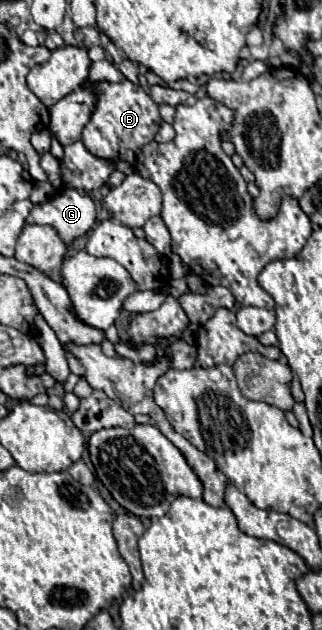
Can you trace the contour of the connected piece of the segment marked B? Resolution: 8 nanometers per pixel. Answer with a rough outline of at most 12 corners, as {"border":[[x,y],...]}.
{"border":[[130,81],[98,83],[86,149],[134,163],[160,129],[158,105]]}

